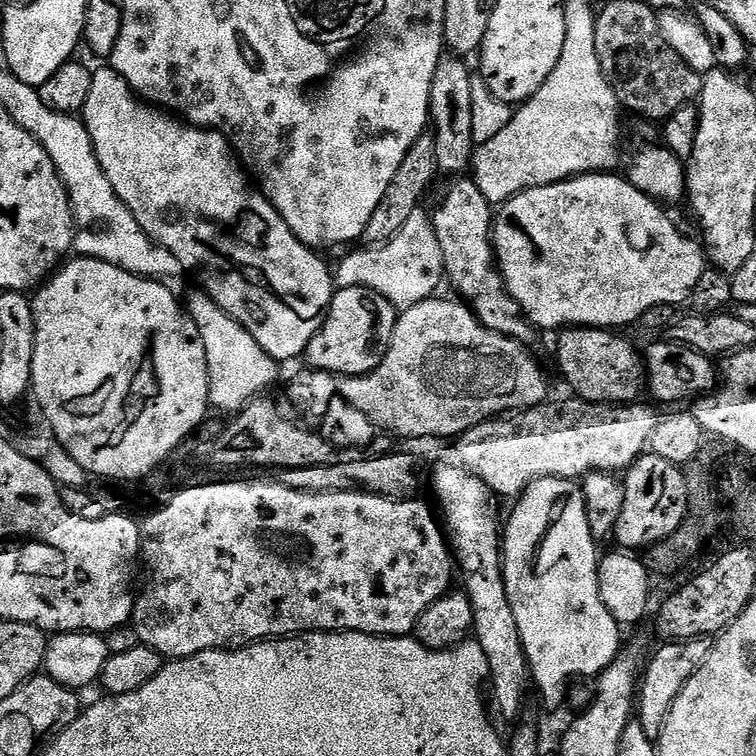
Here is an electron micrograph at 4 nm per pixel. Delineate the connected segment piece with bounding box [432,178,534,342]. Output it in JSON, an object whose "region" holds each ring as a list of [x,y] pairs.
{"region":[[[456,178],[448,188],[440,209],[432,216],[432,225],[442,242],[442,258],[447,279],[461,292],[482,324],[503,336],[531,341],[533,325],[521,312],[518,302],[508,293],[504,277],[496,263],[494,247],[494,208],[488,196],[472,180]]]}

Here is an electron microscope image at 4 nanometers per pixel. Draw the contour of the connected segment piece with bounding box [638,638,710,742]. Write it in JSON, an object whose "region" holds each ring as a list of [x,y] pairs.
{"region":[[[704,638],[694,640],[673,640],[659,645],[653,656],[643,669],[638,689],[638,719],[642,730],[646,730],[646,738],[659,741],[662,730],[666,726],[666,718],[672,709],[672,703],[682,694],[688,679],[706,662],[709,641]]]}

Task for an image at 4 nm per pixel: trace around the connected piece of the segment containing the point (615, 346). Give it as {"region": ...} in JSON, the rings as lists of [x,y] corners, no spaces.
{"region":[[[569,326],[557,336],[556,356],[563,376],[579,399],[592,404],[635,403],[647,385],[647,367],[641,354],[626,338],[611,329]]]}

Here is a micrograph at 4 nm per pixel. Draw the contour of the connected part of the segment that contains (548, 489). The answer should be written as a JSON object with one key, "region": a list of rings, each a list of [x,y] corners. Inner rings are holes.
{"region":[[[547,476],[541,480],[533,480],[528,489],[520,493],[515,501],[516,509],[512,512],[512,517],[505,523],[502,528],[502,571],[504,573],[504,585],[510,606],[514,610],[514,619],[518,621],[518,634],[522,638],[524,653],[528,659],[528,670],[530,673],[531,683],[540,691],[540,696],[549,704],[550,707],[556,708],[564,700],[564,695],[568,692],[568,683],[576,680],[579,676],[589,676],[595,678],[599,676],[610,662],[619,654],[622,647],[620,640],[621,625],[617,624],[615,618],[606,610],[606,602],[602,602],[600,597],[600,587],[598,586],[598,541],[591,534],[590,522],[587,521],[587,504],[584,501],[584,492],[581,485],[576,480],[563,480],[557,476]]]}

